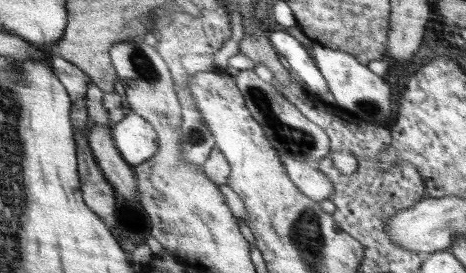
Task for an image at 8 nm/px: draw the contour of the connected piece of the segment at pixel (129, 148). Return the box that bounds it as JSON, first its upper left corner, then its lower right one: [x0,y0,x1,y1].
[111,113,158,165]

